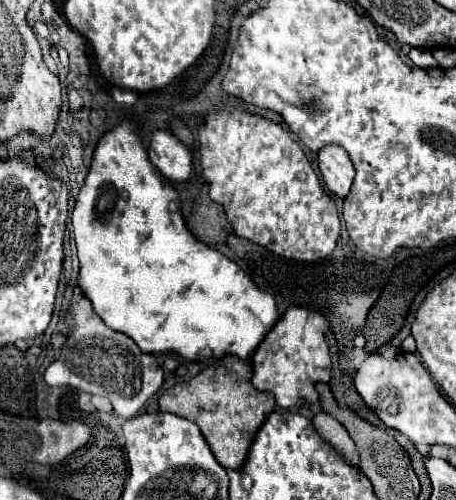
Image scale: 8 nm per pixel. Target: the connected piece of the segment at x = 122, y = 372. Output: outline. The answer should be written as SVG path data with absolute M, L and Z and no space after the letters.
M73 291L71 311L65 321L71 327L71 335L61 351L61 357L53 361L45 371L45 381L49 385L69 385L91 395L107 397L115 413L131 419L145 405L145 401L155 395L163 385L163 371L153 355L145 355L139 347L127 339L127 335L111 331L93 311L91 303L79 293Z

